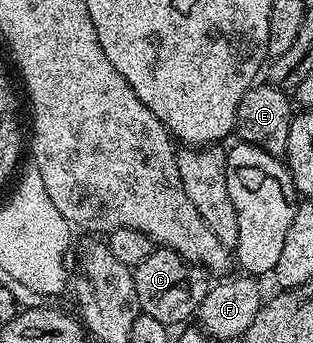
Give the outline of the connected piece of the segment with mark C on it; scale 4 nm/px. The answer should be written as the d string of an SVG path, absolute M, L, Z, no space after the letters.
M156 246L133 269L135 288L139 298L139 310L149 317L157 317L157 321L168 325L183 323L199 310L201 301L205 301L209 290L208 272L204 268L183 259L173 249Z

